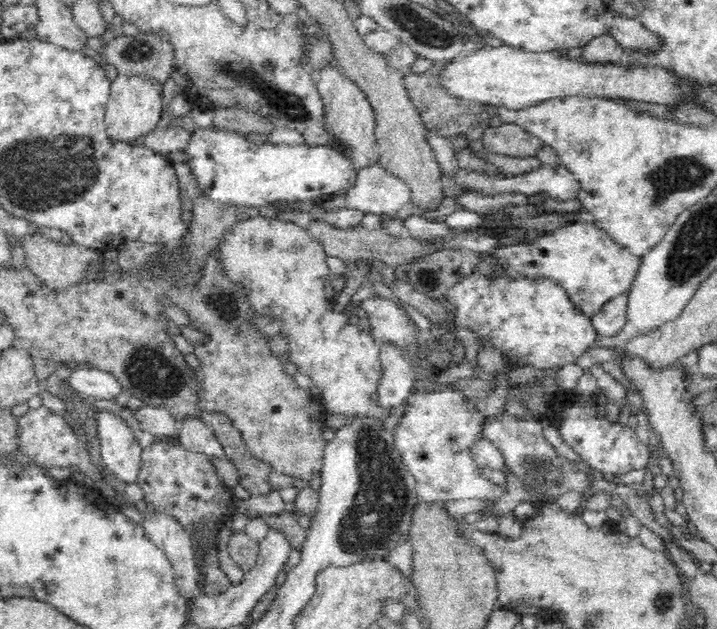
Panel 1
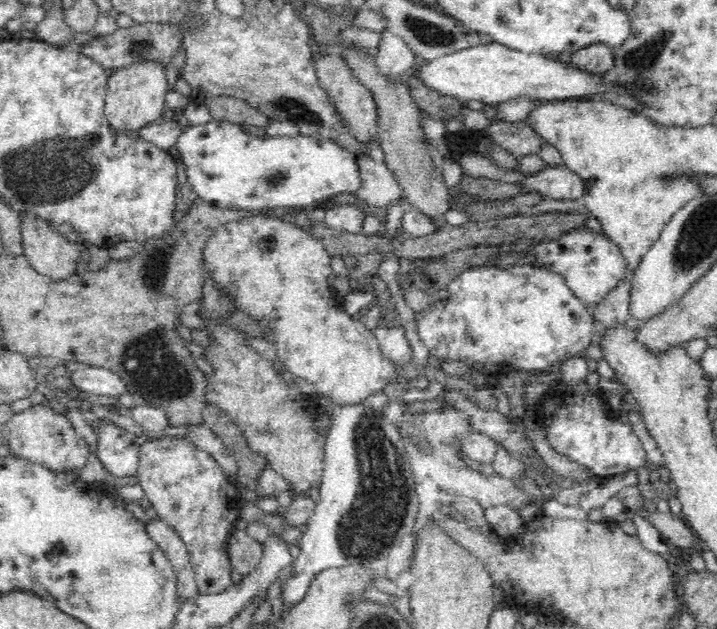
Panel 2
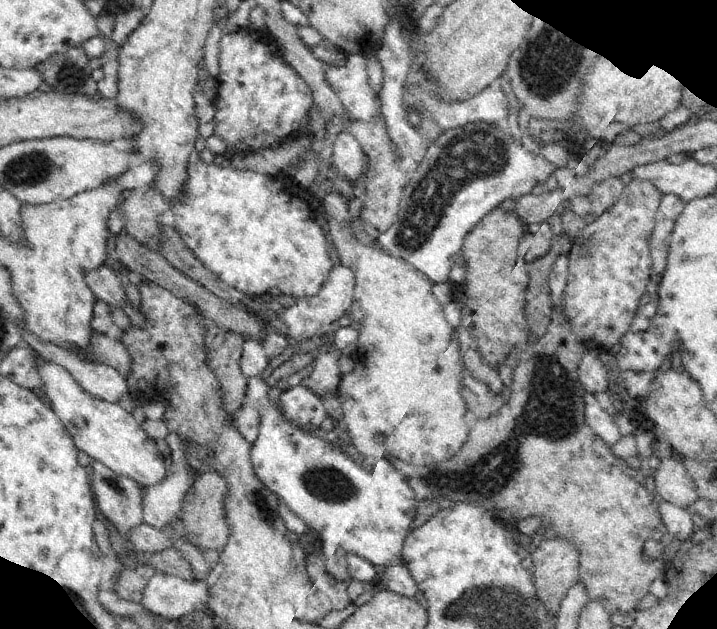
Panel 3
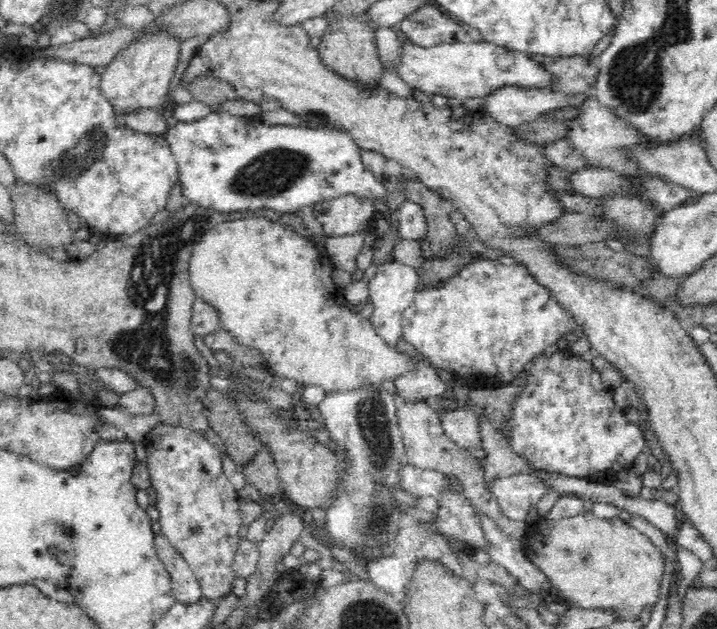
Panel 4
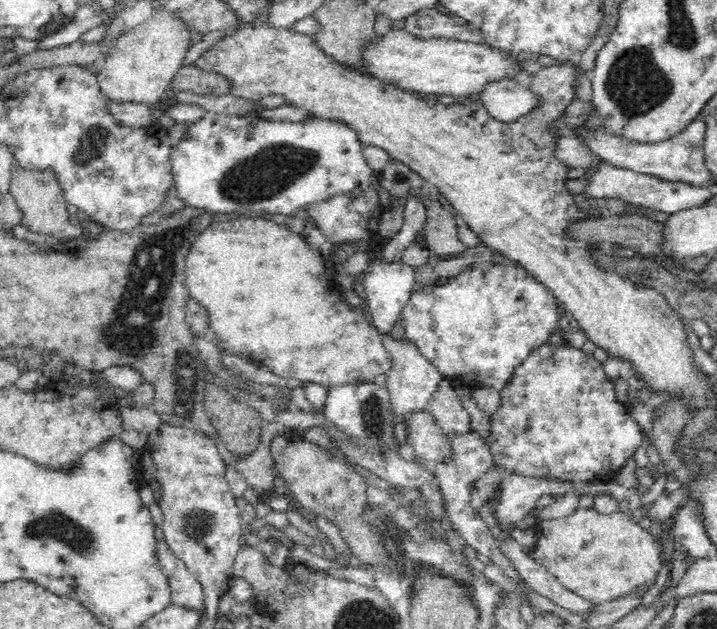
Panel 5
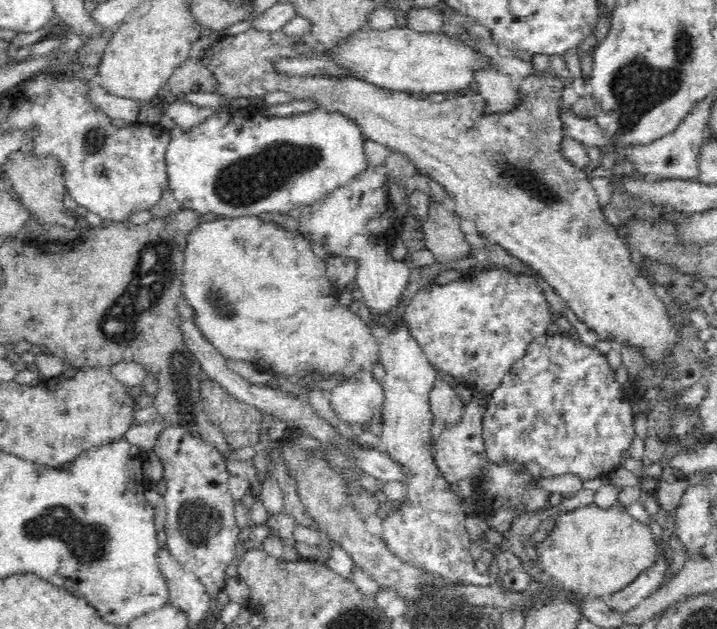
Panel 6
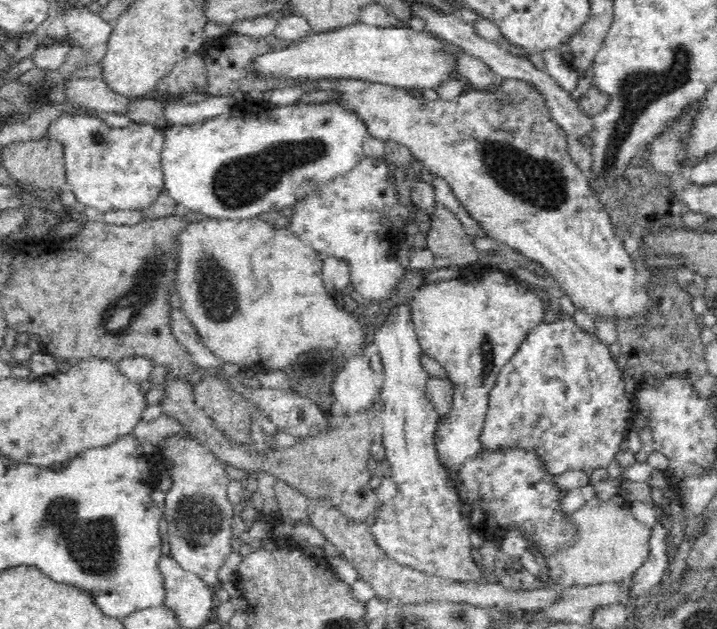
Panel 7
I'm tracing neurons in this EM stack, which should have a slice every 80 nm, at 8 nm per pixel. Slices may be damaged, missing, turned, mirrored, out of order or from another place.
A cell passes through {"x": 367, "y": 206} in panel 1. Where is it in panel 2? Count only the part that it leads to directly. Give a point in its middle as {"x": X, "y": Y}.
{"x": 379, "y": 187}

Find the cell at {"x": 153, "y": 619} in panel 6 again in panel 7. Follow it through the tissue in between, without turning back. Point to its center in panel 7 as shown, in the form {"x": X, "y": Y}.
{"x": 144, "y": 626}

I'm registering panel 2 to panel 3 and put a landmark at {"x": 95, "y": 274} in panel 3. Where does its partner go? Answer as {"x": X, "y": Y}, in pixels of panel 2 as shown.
{"x": 588, "y": 186}

